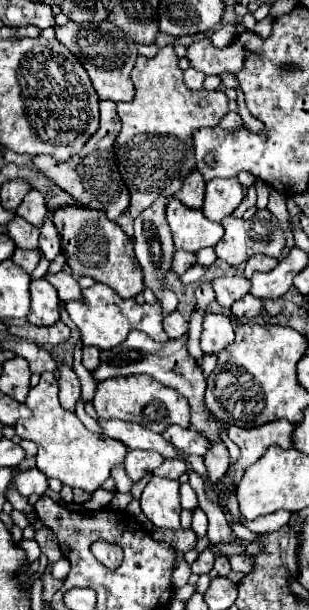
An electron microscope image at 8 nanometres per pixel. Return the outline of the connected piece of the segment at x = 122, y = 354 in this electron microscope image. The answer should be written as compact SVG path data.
M135 330L131 332L131 336L127 336L127 340L123 344L119 344L119 348L111 348L107 352L101 352L99 358L99 366L91 372L95 382L103 382L107 378L115 378L115 376L131 376L131 374L145 374L151 376L155 380L159 380L161 384L181 392L191 406L191 428L195 428L197 432L201 432L203 436L207 436L207 440L211 442L211 452L203 458L205 460L205 468L207 468L207 480L211 484L217 484L223 474L227 472L229 466L229 452L223 444L223 440L219 438L219 424L213 422L209 416L209 410L205 406L203 394L205 394L205 376L203 372L199 372L197 362L187 354L187 336L183 340L167 340L165 344L155 344L155 340L151 340L147 334Z

